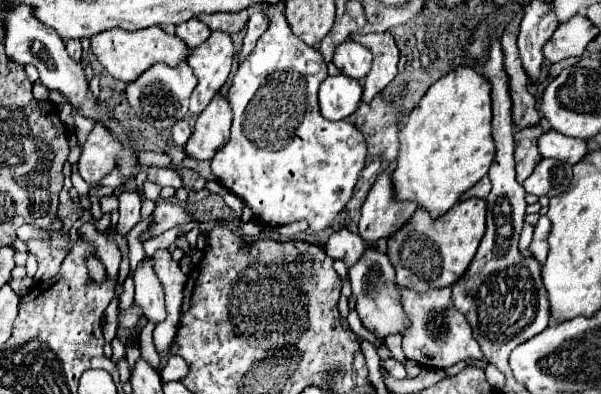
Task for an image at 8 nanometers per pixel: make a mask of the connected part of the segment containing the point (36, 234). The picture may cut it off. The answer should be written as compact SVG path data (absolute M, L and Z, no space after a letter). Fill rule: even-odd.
M22 225L22 227L16 231L16 237L22 239L24 243L30 241L30 239L46 239L46 235L48 235L46 231L40 231L40 229L32 227L32 225Z

